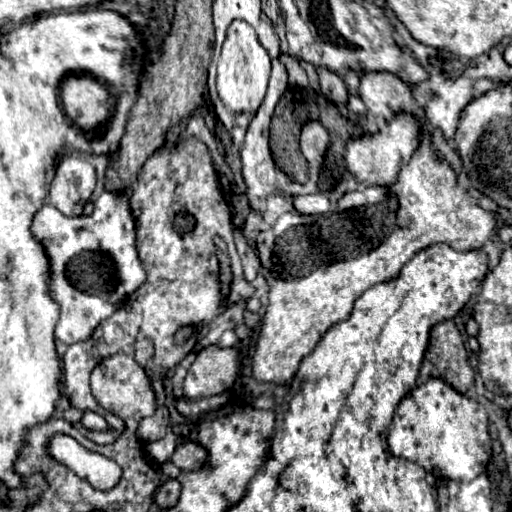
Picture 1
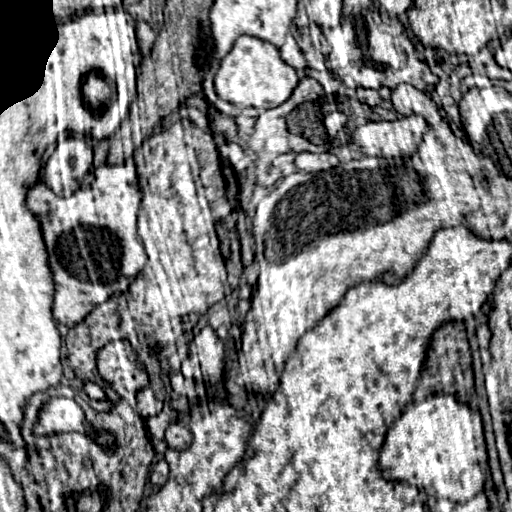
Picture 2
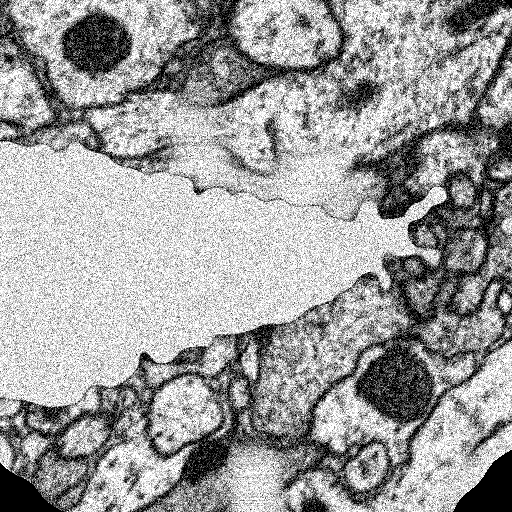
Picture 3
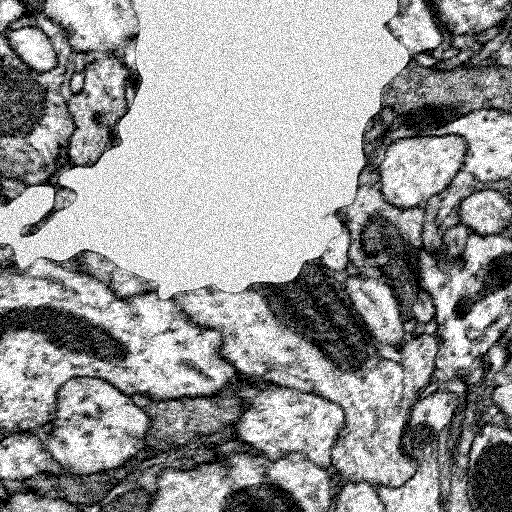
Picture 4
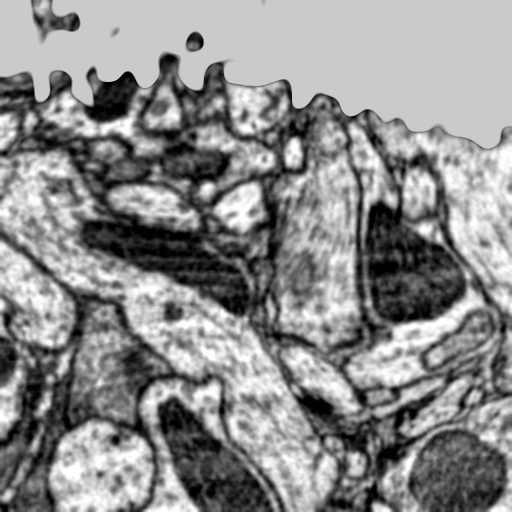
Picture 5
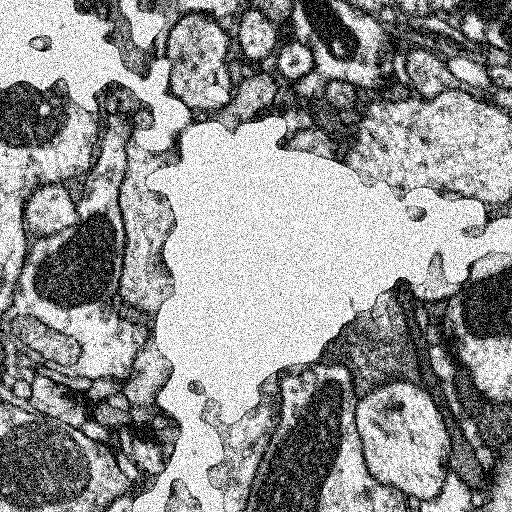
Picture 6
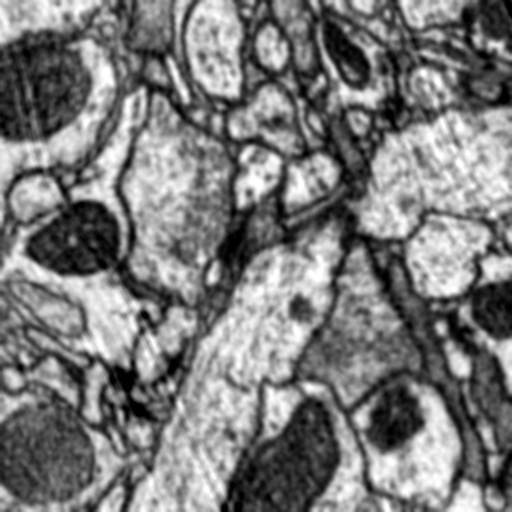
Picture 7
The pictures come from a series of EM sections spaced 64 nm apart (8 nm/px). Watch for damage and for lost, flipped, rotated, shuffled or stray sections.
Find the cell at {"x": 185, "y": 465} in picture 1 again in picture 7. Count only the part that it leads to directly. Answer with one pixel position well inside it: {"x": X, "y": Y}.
{"x": 139, "y": 430}

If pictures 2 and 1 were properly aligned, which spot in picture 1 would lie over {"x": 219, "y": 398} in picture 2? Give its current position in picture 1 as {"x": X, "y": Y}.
{"x": 230, "y": 407}

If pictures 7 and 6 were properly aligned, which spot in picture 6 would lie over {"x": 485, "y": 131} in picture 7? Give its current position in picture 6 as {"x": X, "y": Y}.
{"x": 490, "y": 108}

